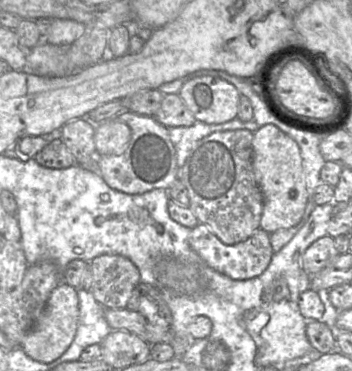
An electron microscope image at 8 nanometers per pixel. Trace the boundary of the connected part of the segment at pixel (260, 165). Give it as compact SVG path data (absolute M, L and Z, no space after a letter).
M272 124L260 127L253 138L253 172L264 198L260 228L271 234L296 226L308 202L306 175L296 141Z

